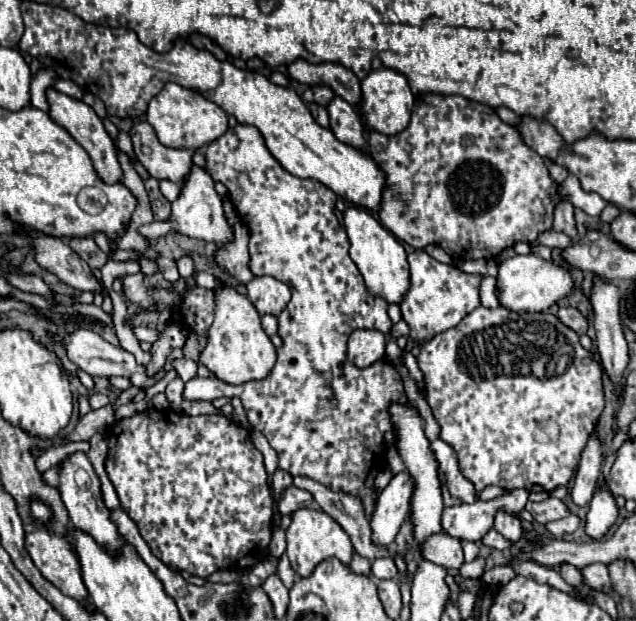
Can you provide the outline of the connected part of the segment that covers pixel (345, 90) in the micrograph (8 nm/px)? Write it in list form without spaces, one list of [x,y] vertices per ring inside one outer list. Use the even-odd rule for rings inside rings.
[[[296,60],[288,66],[288,72],[290,72],[290,78],[298,80],[300,84],[330,86],[336,96],[350,102],[354,108],[358,108],[362,104],[360,80],[356,78],[354,72],[346,70],[344,66],[338,66],[338,64],[310,64],[306,60]]]

